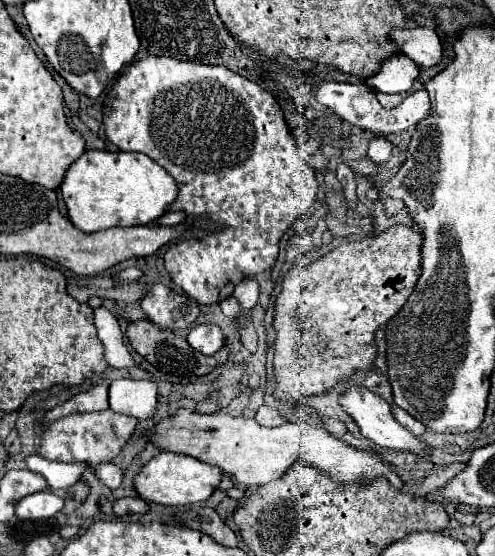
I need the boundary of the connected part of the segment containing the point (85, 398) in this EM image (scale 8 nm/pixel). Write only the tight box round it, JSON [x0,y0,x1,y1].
[45,380,109,424]

